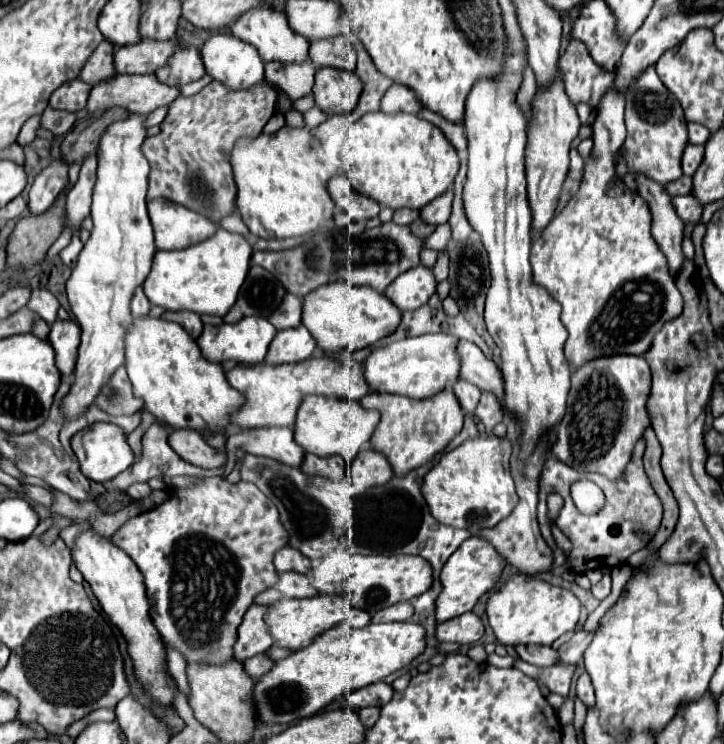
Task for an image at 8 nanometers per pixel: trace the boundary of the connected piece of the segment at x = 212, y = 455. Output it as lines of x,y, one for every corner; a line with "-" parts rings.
191,429
173,431
169,435
169,443
177,451
179,457
203,469
223,467
227,461
225,451
213,449
211,445
207,445
207,441
197,431
191,431

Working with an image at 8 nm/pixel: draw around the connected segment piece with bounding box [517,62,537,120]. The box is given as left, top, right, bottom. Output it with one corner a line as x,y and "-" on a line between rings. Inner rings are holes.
527,62
523,70
523,83
521,85
521,91
519,91
519,95
517,96
517,102
522,105
523,112
528,120
532,118
531,102
534,98
536,89
535,76

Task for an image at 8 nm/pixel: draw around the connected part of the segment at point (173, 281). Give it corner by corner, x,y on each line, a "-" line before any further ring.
217,229
217,233
197,245
191,245
187,249
173,249
173,251
157,251
153,257
153,267
149,277
143,283
145,295
153,305
159,305
169,311
195,311
199,315
209,313
209,315
219,315
223,317
231,305
237,299
237,293
245,281
245,275
249,271
249,261
251,261
251,245
243,235

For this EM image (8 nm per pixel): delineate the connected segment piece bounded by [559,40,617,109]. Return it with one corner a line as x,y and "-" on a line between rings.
572,40
559,57
559,69
565,91
575,105
587,103
597,109
603,95
615,89
617,71
599,67
591,59
586,46
578,40

